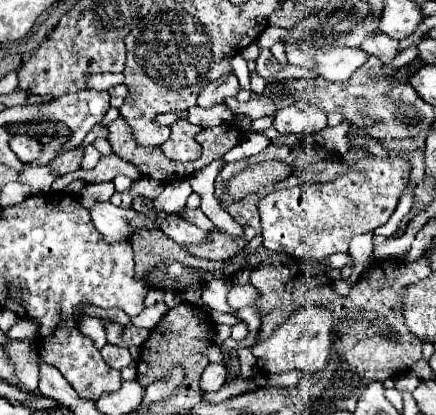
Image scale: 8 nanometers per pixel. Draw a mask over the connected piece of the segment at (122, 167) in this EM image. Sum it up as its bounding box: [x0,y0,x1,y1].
[60,154,141,192]

